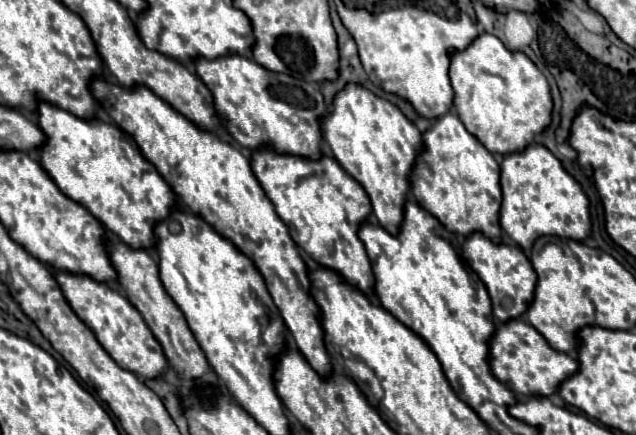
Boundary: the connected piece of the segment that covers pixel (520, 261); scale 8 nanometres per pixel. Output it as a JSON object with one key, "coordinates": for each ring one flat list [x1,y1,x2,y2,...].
{"coordinates":[[471,233,463,243,463,257,471,265,471,269,479,275,479,279,485,283,493,303,493,315,499,321,517,319,527,311,529,303,533,301,537,275,519,247,507,243,495,243,481,233]]}

